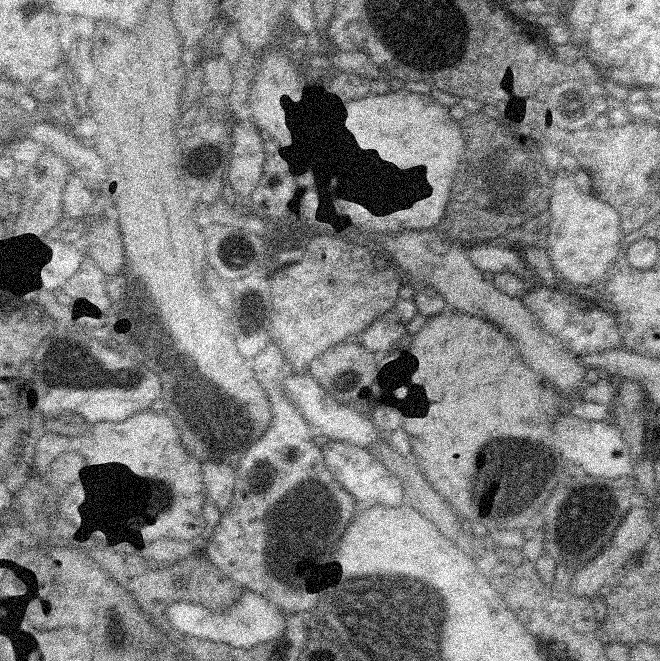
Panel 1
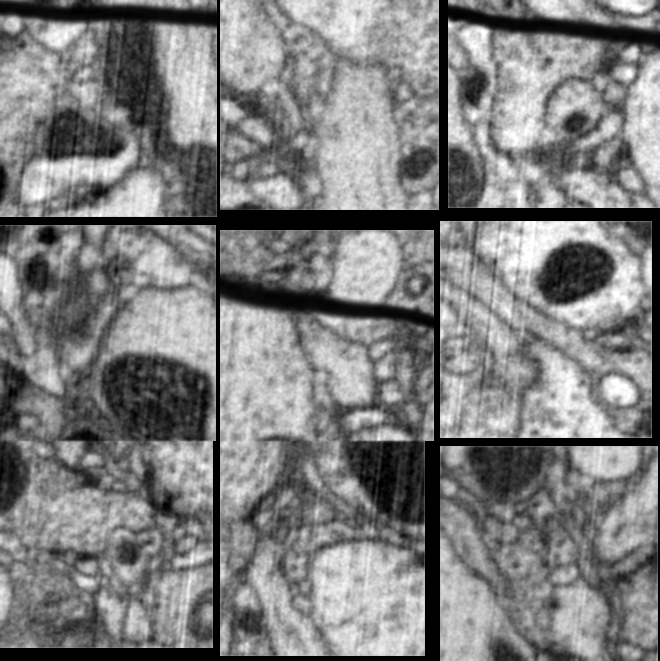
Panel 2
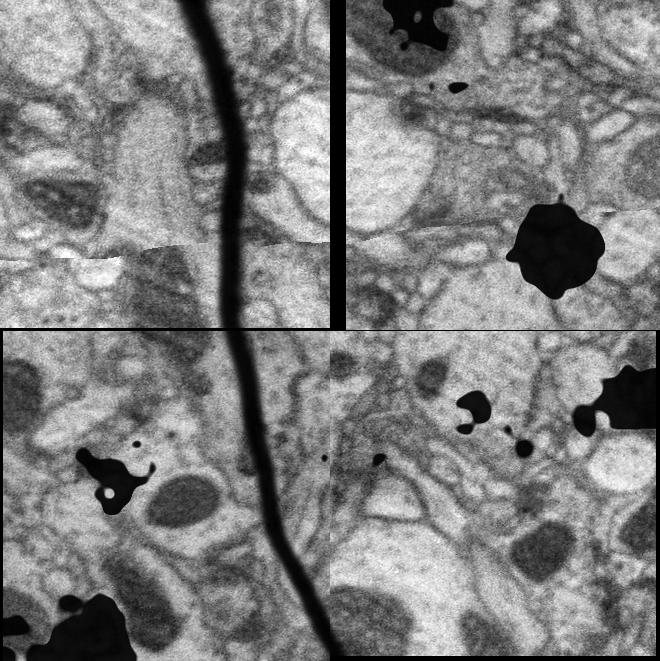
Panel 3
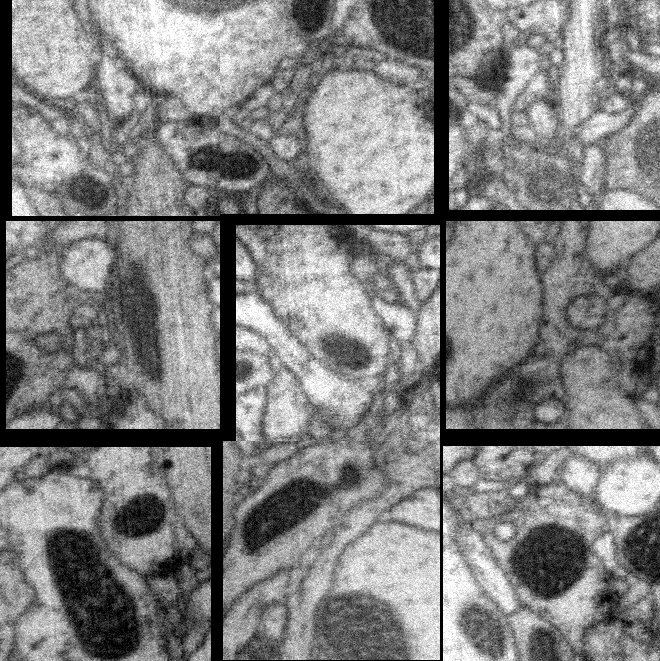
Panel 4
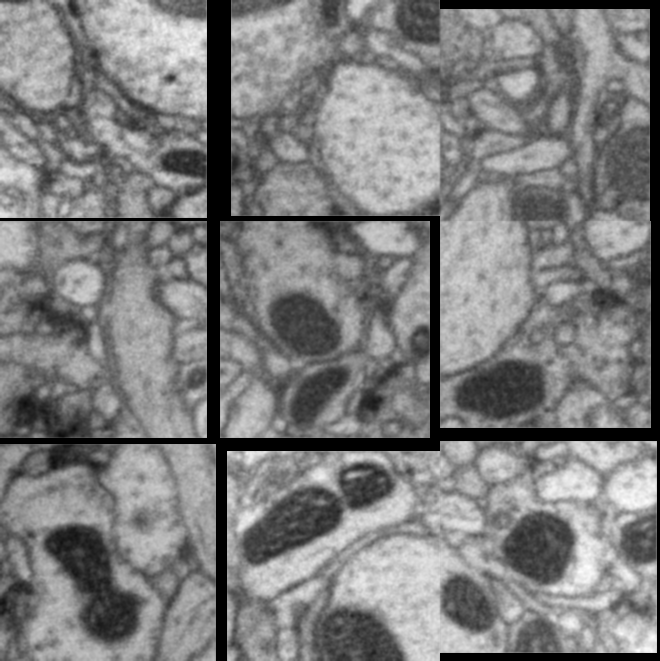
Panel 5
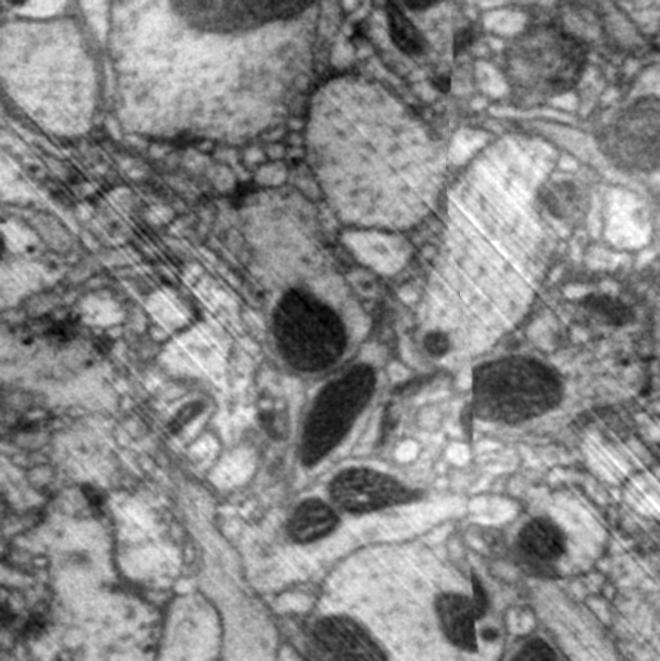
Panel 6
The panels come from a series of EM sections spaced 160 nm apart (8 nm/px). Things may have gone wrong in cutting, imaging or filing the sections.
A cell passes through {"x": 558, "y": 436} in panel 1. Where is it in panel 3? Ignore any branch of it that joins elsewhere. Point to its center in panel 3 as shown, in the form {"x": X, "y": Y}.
{"x": 626, "y": 464}

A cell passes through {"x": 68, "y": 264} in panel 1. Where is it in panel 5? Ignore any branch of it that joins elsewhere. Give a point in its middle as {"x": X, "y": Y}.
{"x": 81, "y": 283}

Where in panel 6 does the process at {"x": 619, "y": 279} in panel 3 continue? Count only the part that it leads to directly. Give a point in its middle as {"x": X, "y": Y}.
{"x": 630, "y": 220}

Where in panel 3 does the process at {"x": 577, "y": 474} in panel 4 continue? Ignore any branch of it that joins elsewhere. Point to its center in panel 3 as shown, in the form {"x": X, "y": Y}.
{"x": 579, "y": 441}

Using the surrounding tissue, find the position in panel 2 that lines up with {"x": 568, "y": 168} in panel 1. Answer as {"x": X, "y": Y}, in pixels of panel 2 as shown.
{"x": 120, "y": 609}

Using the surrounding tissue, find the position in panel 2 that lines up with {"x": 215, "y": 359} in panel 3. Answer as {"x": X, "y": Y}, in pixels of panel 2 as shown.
{"x": 168, "y": 124}

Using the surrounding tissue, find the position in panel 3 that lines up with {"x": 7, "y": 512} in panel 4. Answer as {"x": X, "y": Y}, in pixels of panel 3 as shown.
{"x": 46, "y": 502}

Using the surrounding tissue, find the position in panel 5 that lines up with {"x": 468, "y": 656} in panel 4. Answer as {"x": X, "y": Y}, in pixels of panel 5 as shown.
{"x": 463, "y": 643}

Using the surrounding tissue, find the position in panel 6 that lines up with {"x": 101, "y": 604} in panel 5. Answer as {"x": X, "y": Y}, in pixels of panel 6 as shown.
{"x": 107, "y": 617}

